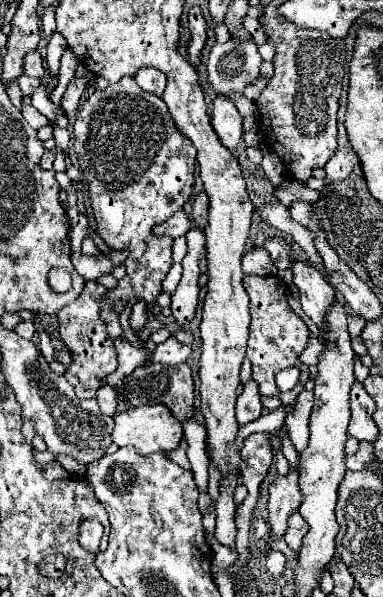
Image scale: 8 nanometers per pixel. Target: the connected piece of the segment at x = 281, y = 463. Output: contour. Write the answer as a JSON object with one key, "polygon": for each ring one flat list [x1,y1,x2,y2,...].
{"polygon":[[272,435,272,441,274,441,274,449,276,449,276,471,278,471,278,475,286,475,286,471,290,471,290,467,288,467,286,457,282,455,282,443,274,435]]}

